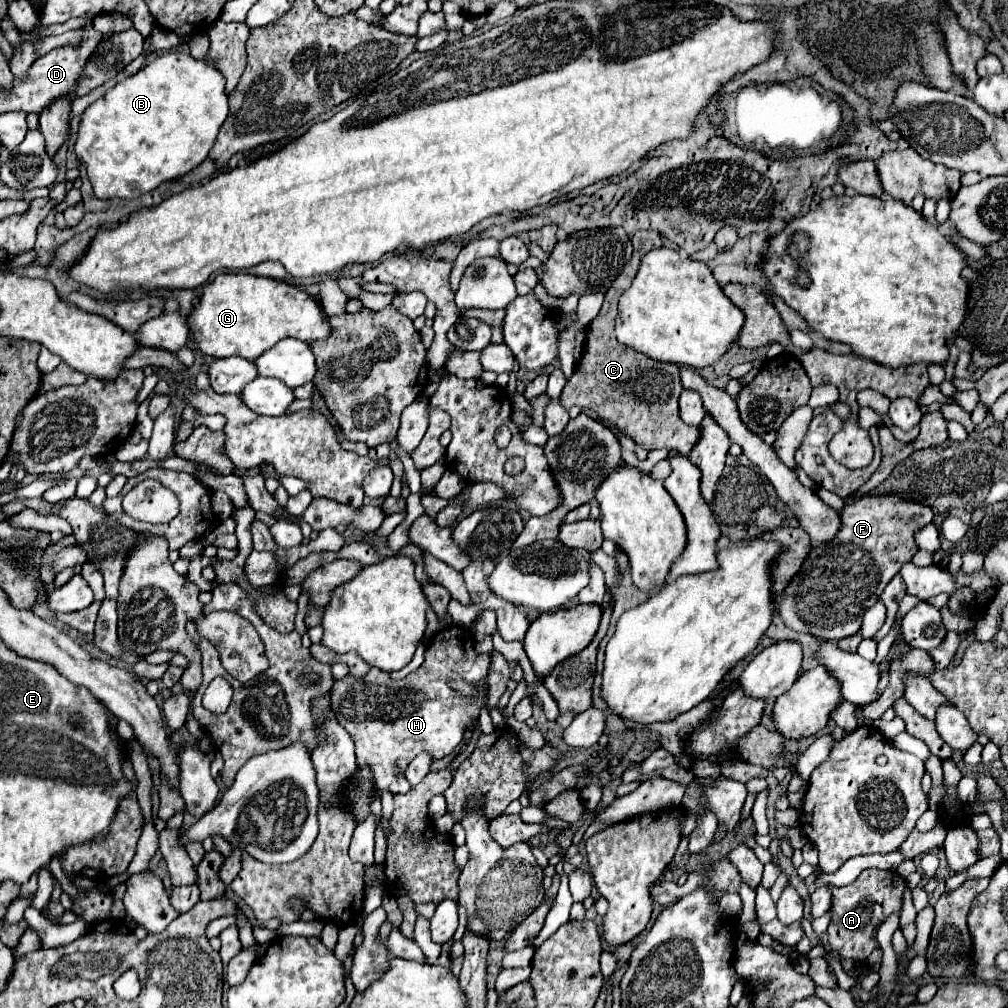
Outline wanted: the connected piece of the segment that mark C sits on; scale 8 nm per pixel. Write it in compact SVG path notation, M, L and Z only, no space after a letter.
M653 230L635 232L631 242L633 242L633 256L617 276L617 280L611 284L611 288L607 290L603 308L597 314L597 318L591 322L587 332L587 354L575 366L575 372L569 384L563 388L563 394L559 400L565 410L569 410L571 406L593 410L601 420L609 422L611 426L617 426L621 432L631 436L639 446L673 448L679 454L689 456L689 452L693 450L693 446L701 436L701 428L687 426L679 418L677 400L679 400L679 394L683 392L683 386L679 380L679 366L651 360L641 352L621 346L615 338L613 324L617 316L619 296L631 286L631 280L639 270L641 258L653 248L663 246L659 232L653 232Z

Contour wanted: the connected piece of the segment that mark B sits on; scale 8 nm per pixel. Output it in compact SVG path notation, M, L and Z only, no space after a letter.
M169 52L151 60L137 74L117 82L103 98L95 100L83 112L75 152L87 170L87 178L91 180L97 198L134 199L151 192L169 178L183 176L197 168L207 158L227 114L229 102L225 96L223 74L215 66L195 60L191 54Z

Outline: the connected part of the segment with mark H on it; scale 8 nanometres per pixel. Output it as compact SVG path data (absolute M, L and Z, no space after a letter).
M451 624L433 636L425 650L425 662L403 680L393 680L389 672L377 670L375 666L361 678L349 674L335 680L331 688L331 710L355 742L357 766L369 766L373 786L379 792L409 792L411 785L404 772L419 752L427 752L433 760L439 760L459 746L465 728L475 724L481 706L485 706L487 688L477 698L467 700L449 686L449 680L475 682L487 678L489 662L489 654L475 652L469 630Z

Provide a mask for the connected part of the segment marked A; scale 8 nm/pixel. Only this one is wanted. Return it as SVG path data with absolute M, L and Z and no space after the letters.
M863 870L861 876L847 886L829 886L833 894L833 904L831 904L831 922L827 928L827 942L831 950L835 950L841 960L865 960L875 948L877 940L871 936L873 934L873 924L883 922L891 912L899 910L903 904L903 890L905 890L905 880L891 870Z

